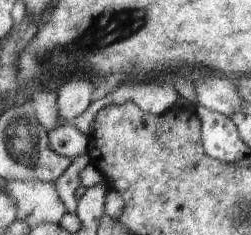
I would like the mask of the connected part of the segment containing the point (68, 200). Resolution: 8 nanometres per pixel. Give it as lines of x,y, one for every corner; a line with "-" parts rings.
79,155
72,159
71,164
65,172
55,181
55,188
60,201
69,212
75,212
78,207
78,200
75,192
82,184
81,171
91,162
89,155

